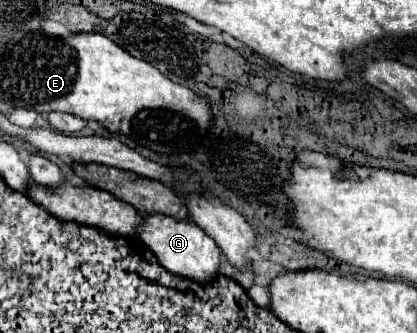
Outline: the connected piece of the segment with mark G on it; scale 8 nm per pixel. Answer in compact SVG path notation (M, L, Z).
M147 215L139 231L141 231L139 237L143 239L143 243L157 255L159 263L167 267L167 271L187 279L191 277L193 281L199 281L199 283L211 283L219 275L221 249L193 221L177 221L163 215Z

